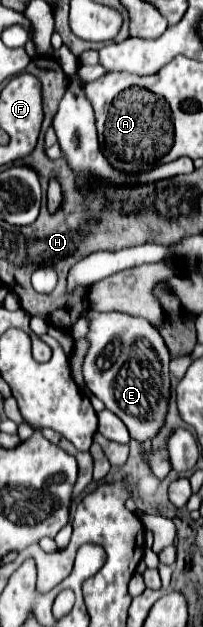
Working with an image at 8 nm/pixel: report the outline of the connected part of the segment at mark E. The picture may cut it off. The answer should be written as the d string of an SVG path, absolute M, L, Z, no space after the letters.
M89 310L91 316L91 328L89 328L89 352L85 356L83 364L83 376L85 384L91 394L95 394L107 410L117 414L121 422L127 426L131 438L139 444L151 442L159 430L165 426L165 416L169 408L171 398L171 382L167 382L169 374L169 350L165 346L165 340L161 338L159 330L155 330L147 320L123 314L123 312L95 312Z

